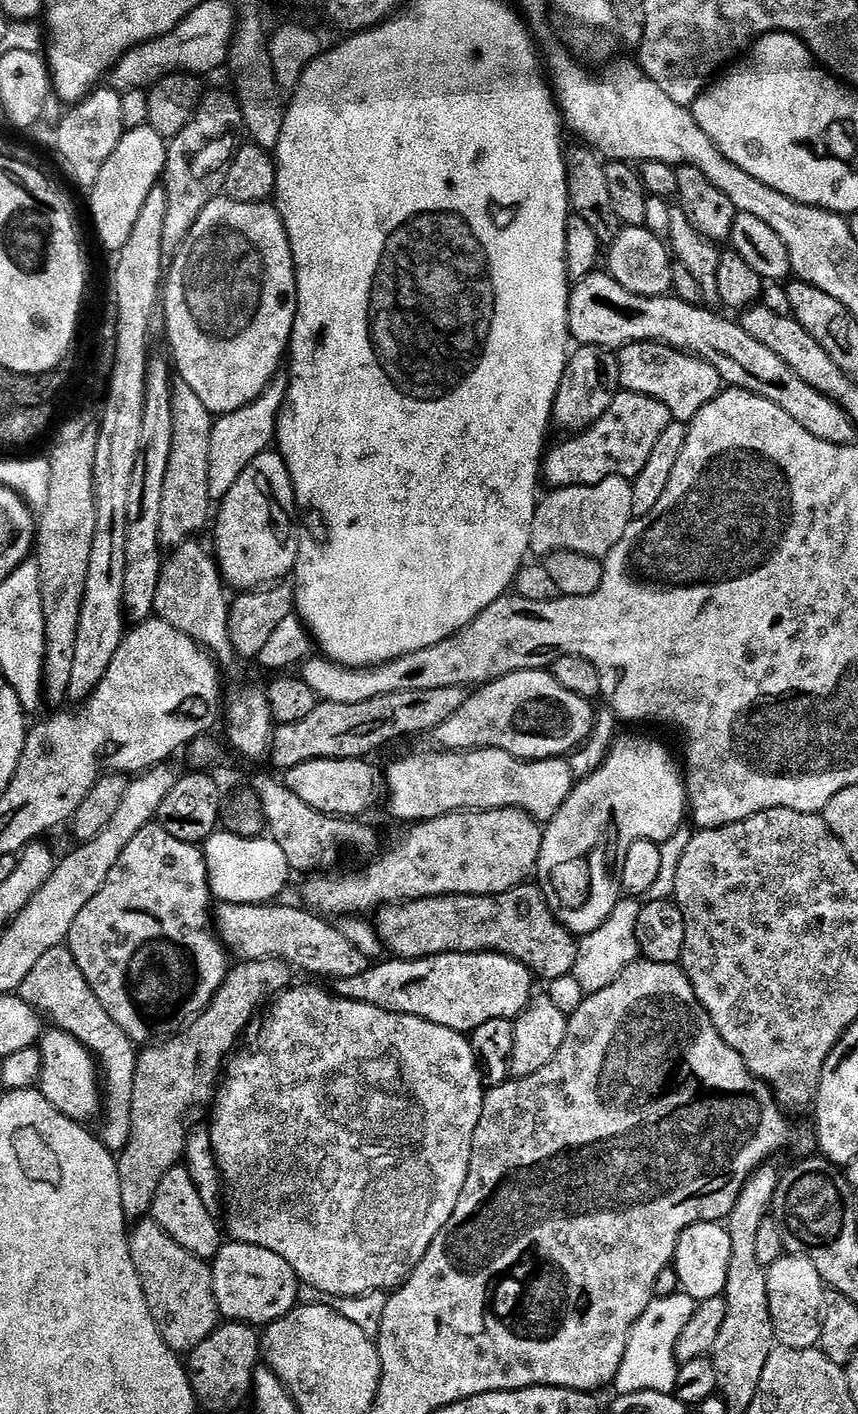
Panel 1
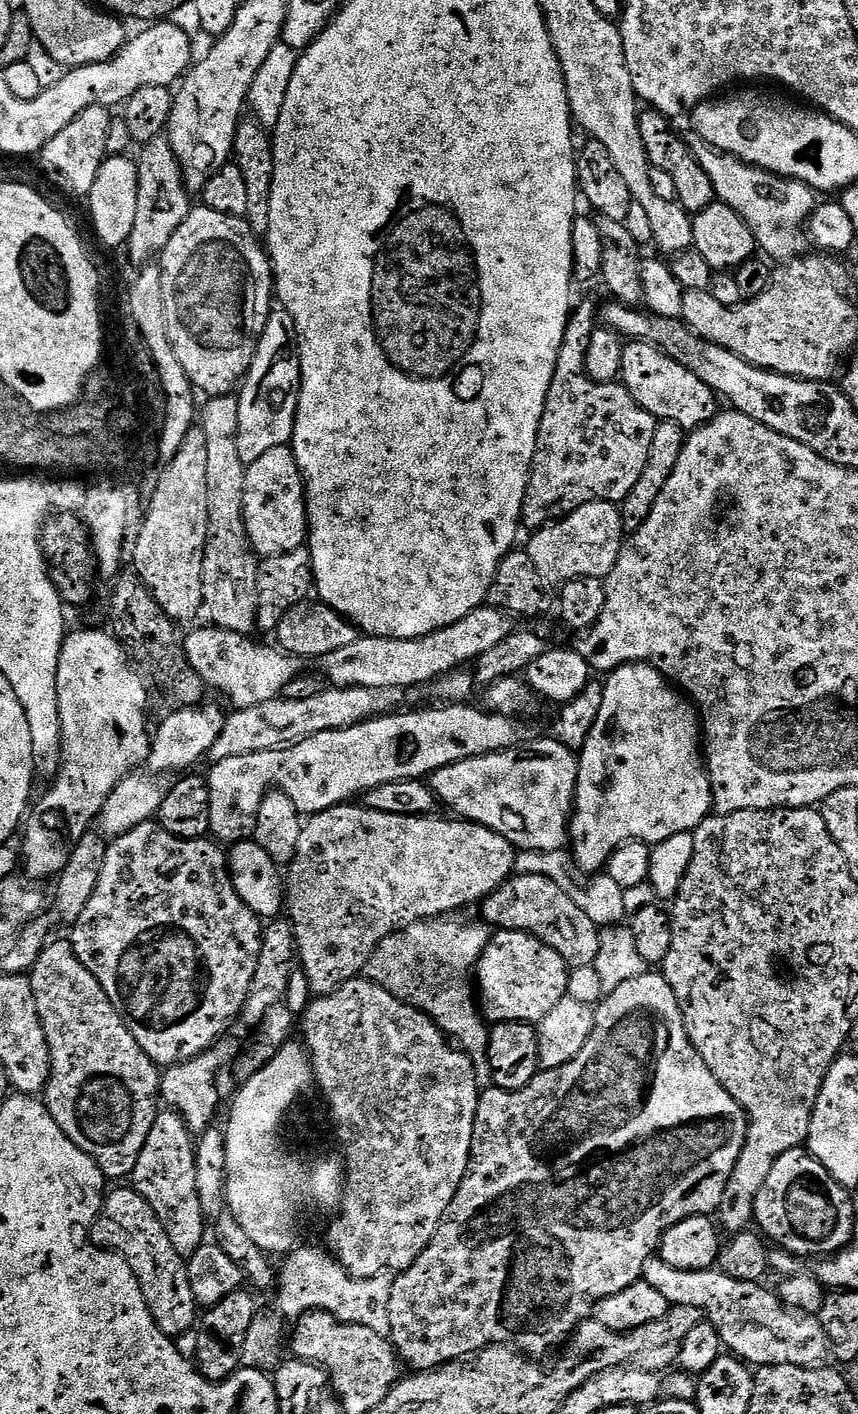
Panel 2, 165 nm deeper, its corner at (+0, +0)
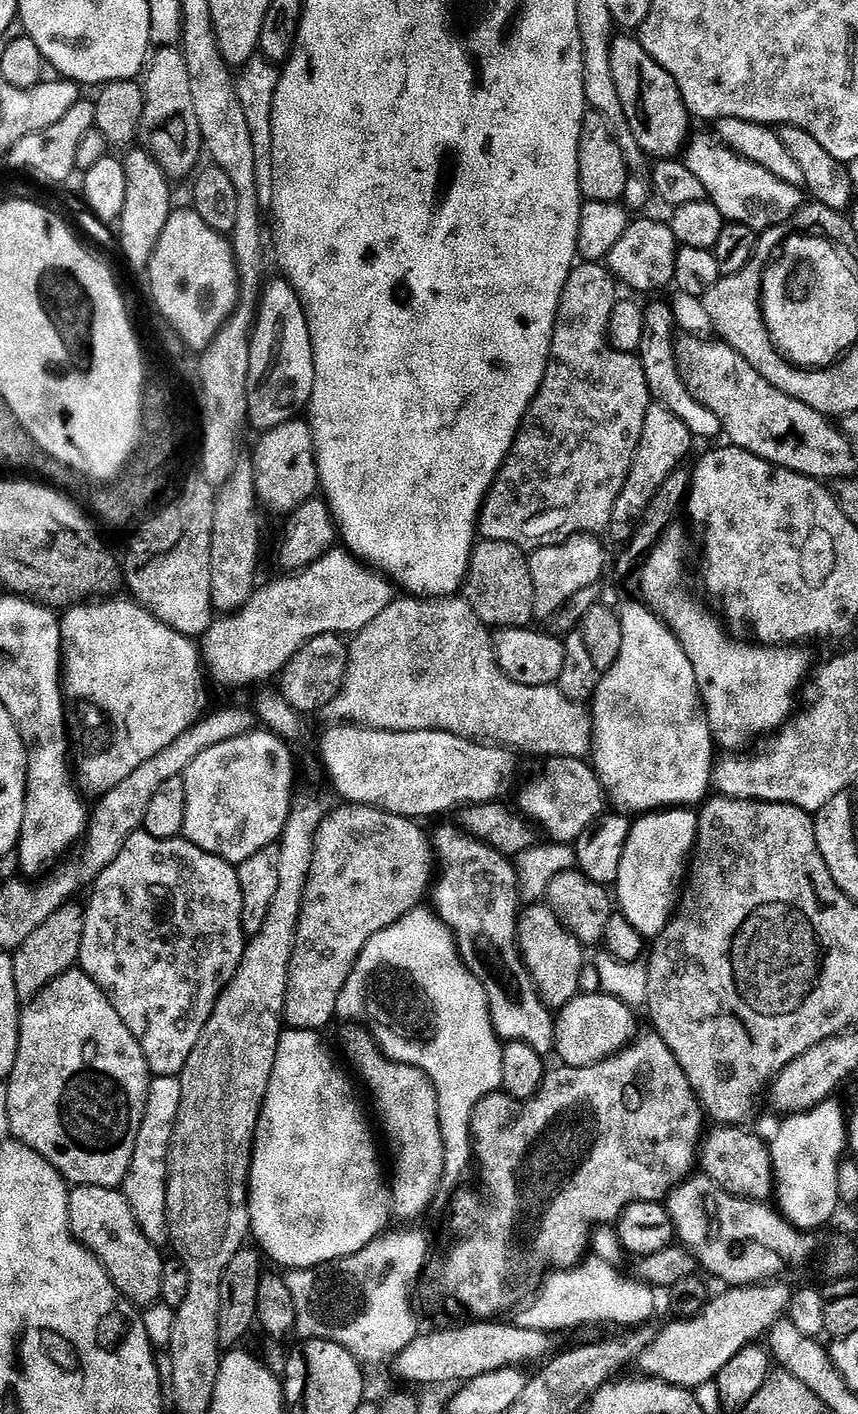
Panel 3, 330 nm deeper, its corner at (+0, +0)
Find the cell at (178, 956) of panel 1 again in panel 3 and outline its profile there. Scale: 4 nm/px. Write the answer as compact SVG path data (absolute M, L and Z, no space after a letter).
M141 830L124 843L122 850L114 858L114 862L110 862L110 866L106 866L102 870L102 874L96 877L90 891L92 891L92 897L89 898L88 904L86 903L82 921L84 929L80 943L79 971L85 972L108 995L108 1001L114 1006L118 1018L122 1018L122 1022L130 1030L130 1034L134 1034L134 1038L140 1044L149 1073L153 1077L179 1077L180 1073L184 1071L194 1046L198 1046L204 1033L204 1027L207 1026L214 1014L214 1006L218 1002L218 998L224 993L224 987L234 978L244 957L246 935L243 930L243 896L237 869L222 858L194 846L189 840L183 838L159 840Z

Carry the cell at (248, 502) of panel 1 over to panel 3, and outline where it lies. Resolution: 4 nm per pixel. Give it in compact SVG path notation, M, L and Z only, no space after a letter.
M289 419L276 428L267 429L250 454L256 475L256 498L272 512L291 514L313 499L318 488L316 462L312 451L312 430L303 419Z

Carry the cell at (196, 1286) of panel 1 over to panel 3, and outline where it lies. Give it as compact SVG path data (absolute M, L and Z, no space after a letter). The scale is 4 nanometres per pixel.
M81 1184L71 1189L68 1200L70 1202L72 1233L75 1234L77 1240L88 1251L94 1253L100 1259L100 1263L103 1264L105 1270L116 1284L116 1287L119 1288L120 1295L131 1300L137 1306L152 1304L158 1298L160 1300L164 1292L165 1257L160 1257L160 1254L162 1254L161 1249L152 1244L140 1228L135 1218L135 1212L128 1204L128 1200L123 1191L114 1188Z

